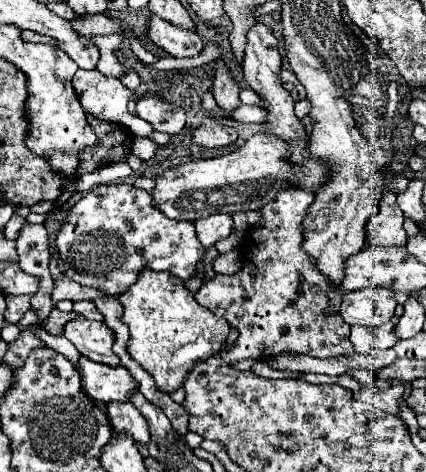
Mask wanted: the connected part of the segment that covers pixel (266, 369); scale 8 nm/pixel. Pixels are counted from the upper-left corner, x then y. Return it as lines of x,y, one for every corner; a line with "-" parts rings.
258,361
251,367
251,370
257,375
269,379
295,379
299,376
303,376
301,372
288,372
275,370
267,365
264,361

